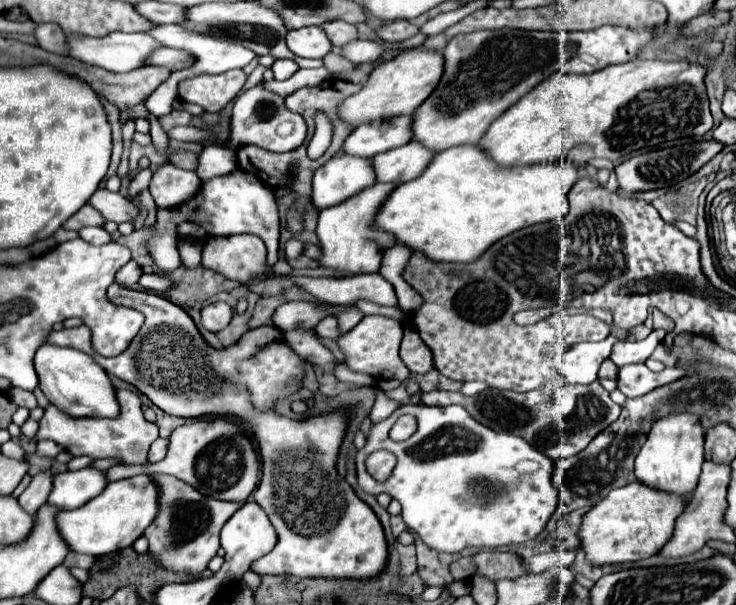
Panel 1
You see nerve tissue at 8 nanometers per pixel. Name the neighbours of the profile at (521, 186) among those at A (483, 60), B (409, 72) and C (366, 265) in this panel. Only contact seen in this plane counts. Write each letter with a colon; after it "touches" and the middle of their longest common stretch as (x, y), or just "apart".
A: touches (456, 146)
B: apart
C: touches (376, 213)

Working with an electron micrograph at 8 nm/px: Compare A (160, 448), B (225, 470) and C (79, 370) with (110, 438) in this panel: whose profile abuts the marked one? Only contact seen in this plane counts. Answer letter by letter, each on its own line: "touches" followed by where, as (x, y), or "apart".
A: touches (149, 448)
B: touches (132, 464)
C: touches (90, 416)

